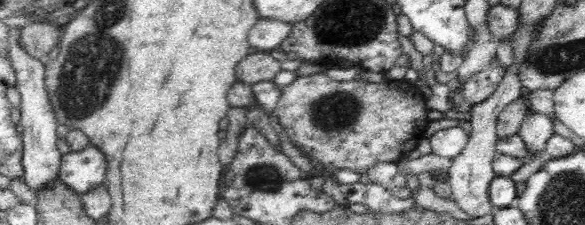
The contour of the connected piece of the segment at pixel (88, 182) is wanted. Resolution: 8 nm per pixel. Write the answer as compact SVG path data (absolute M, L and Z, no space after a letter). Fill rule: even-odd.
M94 145L62 155L62 163L57 177L63 184L83 195L95 190L106 182L106 156Z

